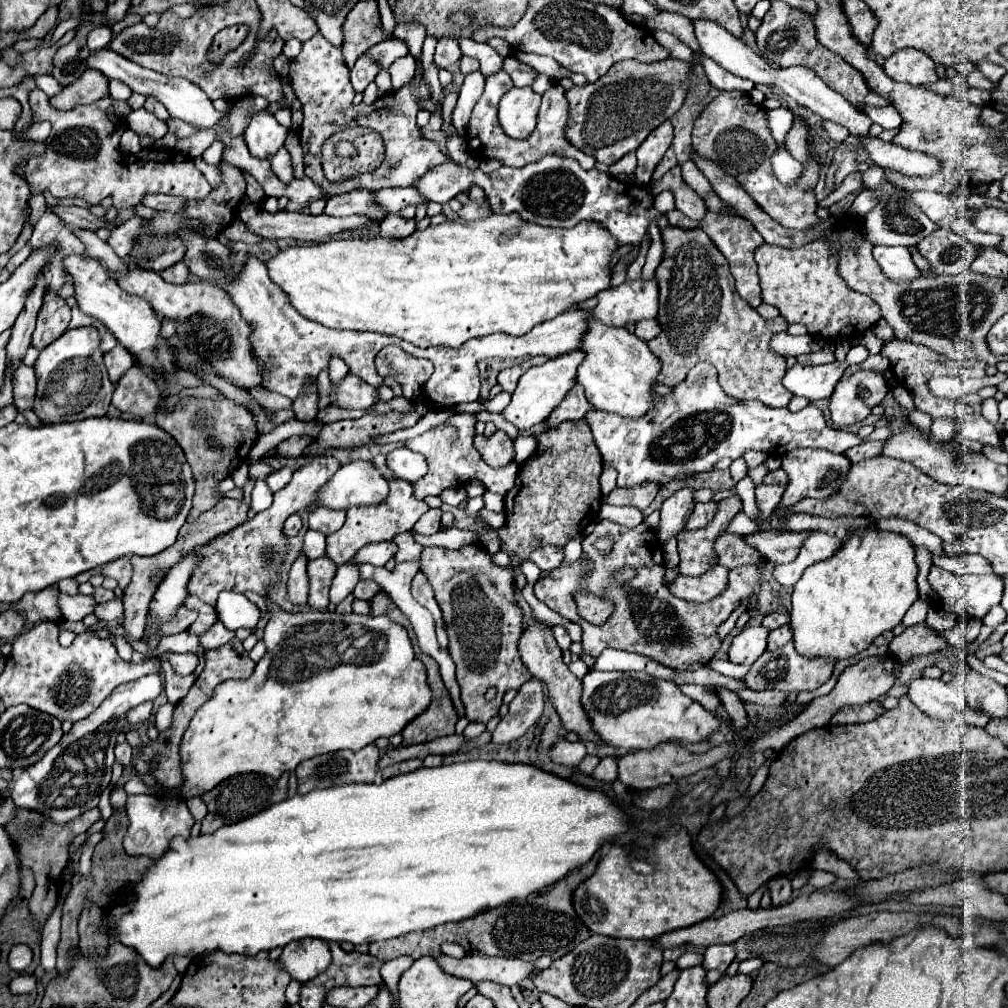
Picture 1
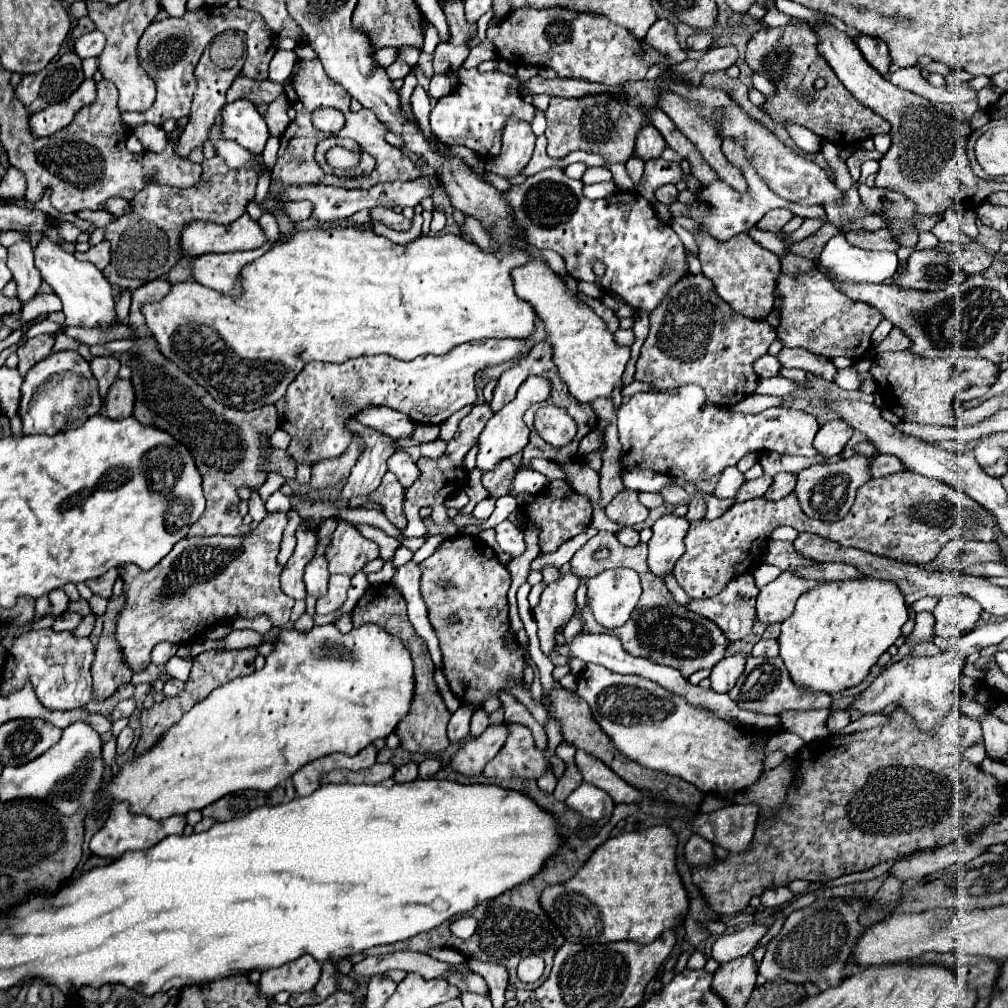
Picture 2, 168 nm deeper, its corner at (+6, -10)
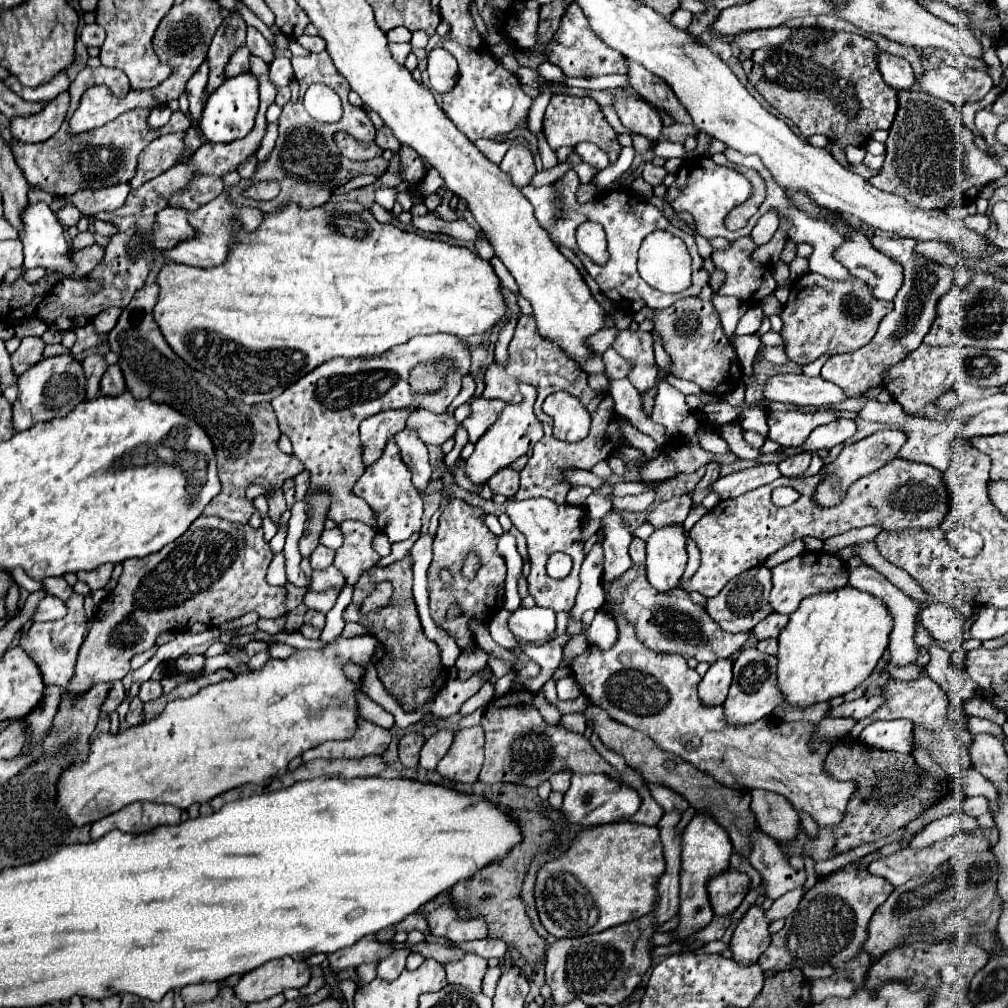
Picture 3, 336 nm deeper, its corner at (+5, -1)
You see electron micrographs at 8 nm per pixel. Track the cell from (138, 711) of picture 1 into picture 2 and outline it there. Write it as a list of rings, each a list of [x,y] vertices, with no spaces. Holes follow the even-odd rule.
[[[125,699],[125,701],[119,701],[113,709],[113,713],[109,715],[109,721],[117,721],[121,717],[129,717],[131,713],[135,711],[135,701],[133,699]]]

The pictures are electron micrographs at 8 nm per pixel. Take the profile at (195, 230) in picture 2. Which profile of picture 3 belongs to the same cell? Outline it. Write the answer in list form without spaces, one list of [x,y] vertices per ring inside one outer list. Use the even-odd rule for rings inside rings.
[[[164,208],[158,212],[158,228],[152,236],[154,248],[168,250],[172,248],[178,240],[184,240],[186,236],[194,236],[194,228],[190,228],[188,222],[188,210],[184,208]]]

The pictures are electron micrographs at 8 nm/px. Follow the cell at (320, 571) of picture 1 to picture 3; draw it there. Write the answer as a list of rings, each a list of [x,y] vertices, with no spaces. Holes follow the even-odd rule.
[[[318,546],[310,556],[310,564],[313,570],[323,570],[328,568],[334,560],[334,550],[326,548],[326,546]]]

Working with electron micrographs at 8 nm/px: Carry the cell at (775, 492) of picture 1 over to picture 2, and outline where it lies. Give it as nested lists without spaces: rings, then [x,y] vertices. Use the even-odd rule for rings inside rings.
[[[777,473],[773,477],[773,485],[765,493],[765,497],[769,497],[771,501],[777,501],[777,499],[789,495],[795,489],[795,483],[797,483],[797,475],[795,473]]]

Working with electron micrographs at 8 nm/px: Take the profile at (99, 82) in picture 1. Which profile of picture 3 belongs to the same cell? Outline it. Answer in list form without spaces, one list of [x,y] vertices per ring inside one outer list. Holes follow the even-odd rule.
[[[62,92],[58,94],[52,102],[48,102],[42,112],[34,114],[34,116],[18,116],[12,118],[12,136],[16,140],[24,140],[24,142],[44,142],[48,140],[54,132],[58,132],[60,124],[66,118],[66,110],[70,104],[70,94]]]

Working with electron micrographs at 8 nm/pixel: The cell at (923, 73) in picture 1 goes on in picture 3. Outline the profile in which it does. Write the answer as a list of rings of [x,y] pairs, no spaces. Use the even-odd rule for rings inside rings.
[[[938,66],[936,70],[924,70],[918,80],[920,88],[936,98],[948,100],[956,106],[964,106],[966,102],[976,102],[984,98],[992,84],[988,72],[978,68],[952,68]]]

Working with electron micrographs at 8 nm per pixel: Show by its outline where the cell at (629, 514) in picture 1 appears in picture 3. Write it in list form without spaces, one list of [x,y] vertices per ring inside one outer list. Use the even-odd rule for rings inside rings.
[[[632,538],[630,542],[630,556],[636,564],[644,564],[644,558],[646,558],[646,550],[644,550],[644,540],[640,538]]]

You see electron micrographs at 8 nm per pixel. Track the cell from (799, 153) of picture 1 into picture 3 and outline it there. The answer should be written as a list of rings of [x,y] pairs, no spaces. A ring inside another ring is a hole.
[[[768,212],[768,214],[764,214],[764,216],[758,218],[758,224],[754,226],[754,230],[752,230],[750,236],[752,236],[752,240],[758,246],[762,246],[762,244],[766,244],[772,238],[772,234],[776,232],[776,228],[778,228],[778,214],[776,212]]]

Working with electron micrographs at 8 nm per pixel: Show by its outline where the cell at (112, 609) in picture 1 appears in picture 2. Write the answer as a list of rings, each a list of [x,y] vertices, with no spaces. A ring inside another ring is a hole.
[[[67,609],[63,615],[59,615],[59,617],[55,619],[55,623],[51,625],[51,629],[53,629],[53,631],[73,631],[73,629],[77,629],[79,621],[81,621],[81,615]]]

